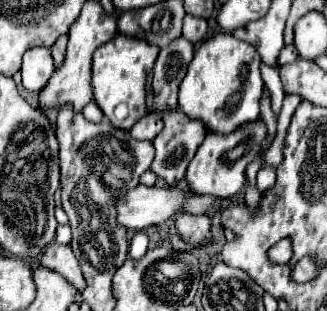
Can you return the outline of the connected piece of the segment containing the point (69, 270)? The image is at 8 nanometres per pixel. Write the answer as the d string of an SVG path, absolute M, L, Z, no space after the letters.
M49 243L49 247L45 247L39 263L41 263L41 267L49 267L49 269L61 273L69 283L73 283L79 291L83 291L85 281L83 281L79 263L69 245Z

